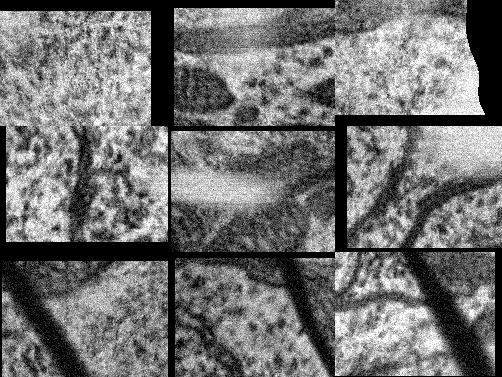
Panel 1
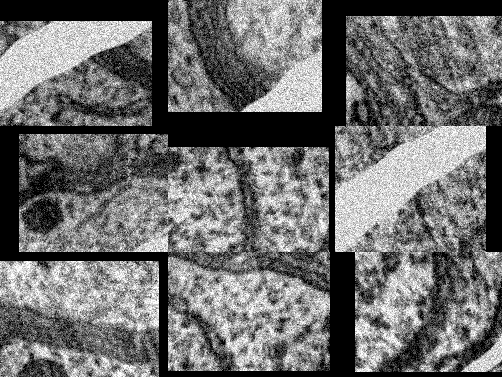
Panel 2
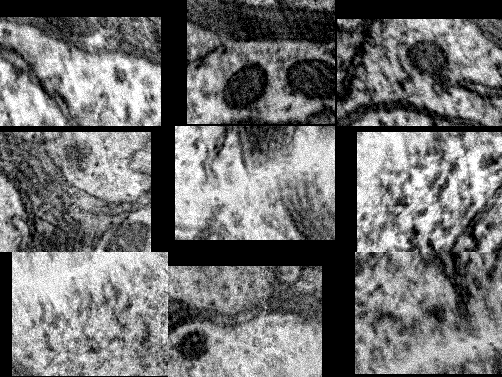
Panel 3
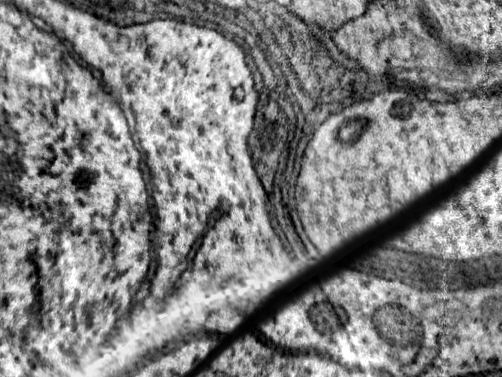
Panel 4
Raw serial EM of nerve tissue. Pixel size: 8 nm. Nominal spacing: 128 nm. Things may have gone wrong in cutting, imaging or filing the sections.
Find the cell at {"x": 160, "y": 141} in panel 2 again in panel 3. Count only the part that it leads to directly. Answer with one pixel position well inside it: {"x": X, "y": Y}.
{"x": 312, "y": 282}

